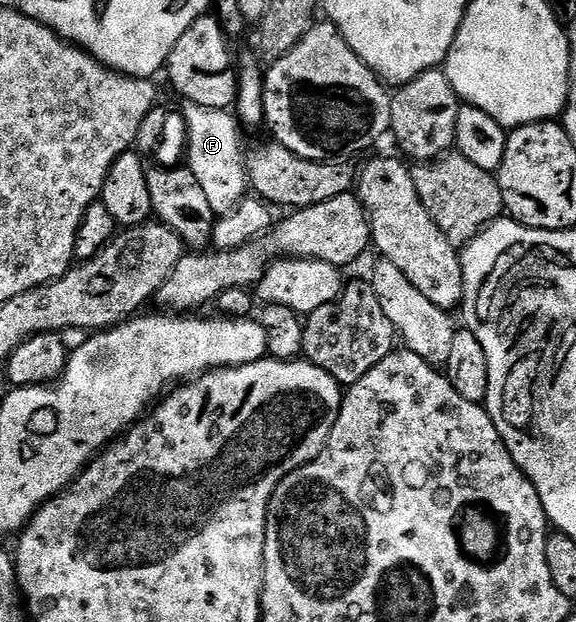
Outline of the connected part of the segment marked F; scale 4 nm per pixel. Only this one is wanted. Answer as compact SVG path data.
M189 104L183 106L182 112L188 125L187 168L192 170L194 179L198 179L217 215L233 213L250 193L246 153L243 148L240 150L241 126L237 118L227 109L207 109Z

